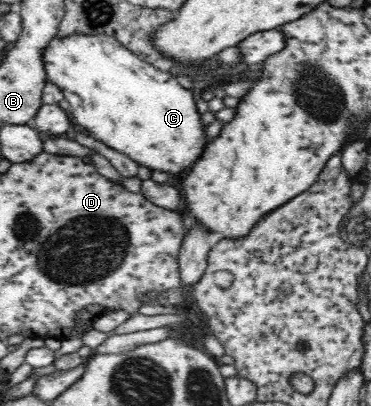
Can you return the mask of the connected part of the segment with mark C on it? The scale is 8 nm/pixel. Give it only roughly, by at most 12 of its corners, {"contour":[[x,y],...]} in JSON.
{"contour":[[55,36],[69,115],[153,171],[209,143],[197,92],[114,37]]}

